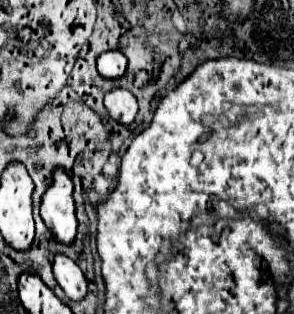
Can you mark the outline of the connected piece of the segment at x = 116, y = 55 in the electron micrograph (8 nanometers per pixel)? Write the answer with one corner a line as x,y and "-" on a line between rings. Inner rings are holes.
107,50
97,58
97,70
103,78
123,76
127,68
127,58
121,50

